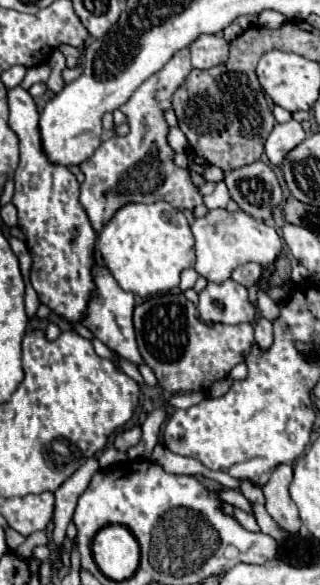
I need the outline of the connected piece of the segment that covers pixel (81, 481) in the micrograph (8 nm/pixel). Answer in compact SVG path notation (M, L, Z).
M91 456L69 480L65 480L65 484L61 484L61 488L57 488L55 510L53 510L53 526L55 526L53 528L53 546L55 546L55 550L59 550L65 540L65 530L67 530L67 524L73 520L77 498L89 486L91 476L97 470L101 470L101 466L99 466L97 458Z

